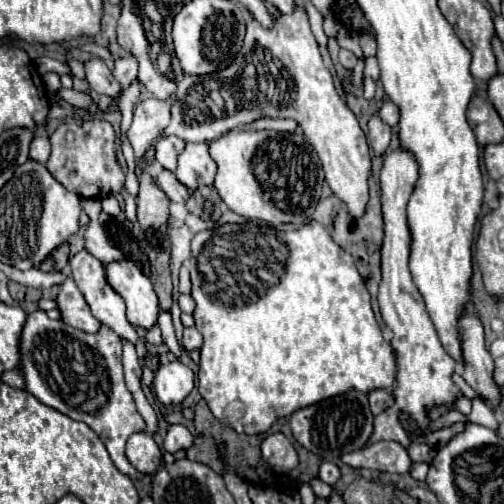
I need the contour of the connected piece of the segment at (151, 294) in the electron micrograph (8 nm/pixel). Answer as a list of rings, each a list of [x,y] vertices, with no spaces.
[[[128,258],[104,264],[106,280],[126,302],[126,318],[132,326],[152,328],[158,318],[158,298],[150,278]]]

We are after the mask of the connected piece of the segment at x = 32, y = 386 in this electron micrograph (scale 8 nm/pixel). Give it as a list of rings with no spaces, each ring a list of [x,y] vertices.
[[[36,310],[28,314],[26,326],[22,328],[20,354],[22,366],[18,366],[18,372],[24,378],[26,390],[46,406],[56,408],[72,420],[88,424],[106,444],[116,468],[132,480],[142,478],[125,454],[128,436],[144,432],[146,424],[124,384],[122,340],[106,326],[100,326],[96,334],[88,334],[64,324],[62,320],[50,320],[44,310]]]

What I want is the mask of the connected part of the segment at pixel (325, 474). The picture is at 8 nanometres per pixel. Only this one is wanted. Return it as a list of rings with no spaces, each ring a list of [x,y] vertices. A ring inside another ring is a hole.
[[[322,462],[319,469],[319,478],[323,482],[333,485],[340,478],[340,470],[338,470],[338,466],[334,462]]]

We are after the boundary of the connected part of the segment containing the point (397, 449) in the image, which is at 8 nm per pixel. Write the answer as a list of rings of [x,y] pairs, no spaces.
[[[374,442],[358,452],[342,456],[342,460],[354,468],[372,468],[390,474],[406,474],[410,468],[408,452],[398,442]]]

